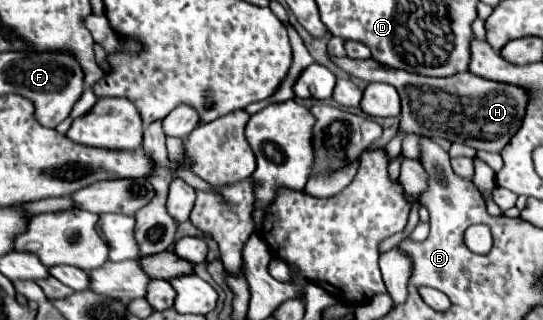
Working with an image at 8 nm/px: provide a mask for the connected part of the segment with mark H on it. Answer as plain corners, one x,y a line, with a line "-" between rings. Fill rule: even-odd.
332,58
344,72
366,82
384,82
392,84
402,100
400,132
412,132
416,136
428,138
446,138
450,142
468,144
474,150
500,152
508,140
518,132
524,108
526,92
522,88
484,80
472,72
462,72
448,78
428,78
404,70
392,70
376,60
352,60
352,58

